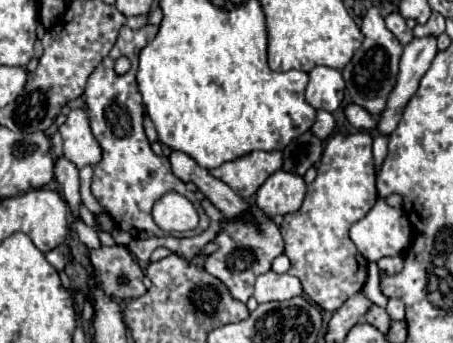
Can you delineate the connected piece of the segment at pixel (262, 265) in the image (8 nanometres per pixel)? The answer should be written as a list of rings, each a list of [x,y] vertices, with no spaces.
[[[255,204],[251,206],[251,210],[253,210],[259,226],[245,224],[241,220],[227,222],[215,238],[215,242],[219,244],[219,250],[215,254],[207,256],[207,260],[205,260],[205,270],[209,274],[213,274],[215,278],[219,278],[231,290],[231,294],[241,302],[247,302],[253,296],[255,278],[269,272],[273,258],[283,254],[283,238],[279,234],[279,228]]]

